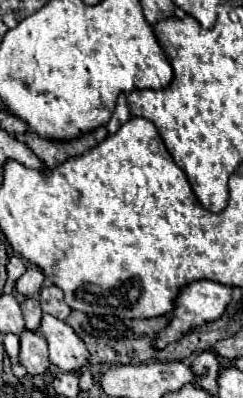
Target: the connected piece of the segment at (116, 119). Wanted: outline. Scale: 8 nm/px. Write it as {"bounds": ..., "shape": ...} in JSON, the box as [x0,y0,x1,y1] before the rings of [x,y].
{"bounds":[107,93,131,133],"shape":[[[121,93],[119,99],[117,99],[117,107],[115,107],[115,111],[113,111],[113,115],[111,115],[109,123],[107,123],[107,131],[109,133],[117,131],[129,119],[131,119],[131,111],[129,111],[129,105],[127,105],[127,97]]]}

